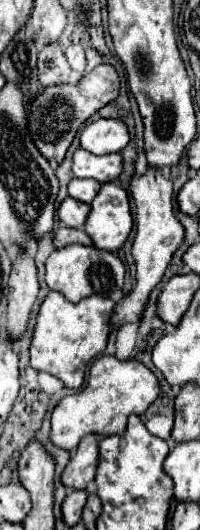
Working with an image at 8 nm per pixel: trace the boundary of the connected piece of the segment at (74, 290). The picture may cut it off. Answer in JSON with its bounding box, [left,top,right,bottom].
[45,244,125,302]

